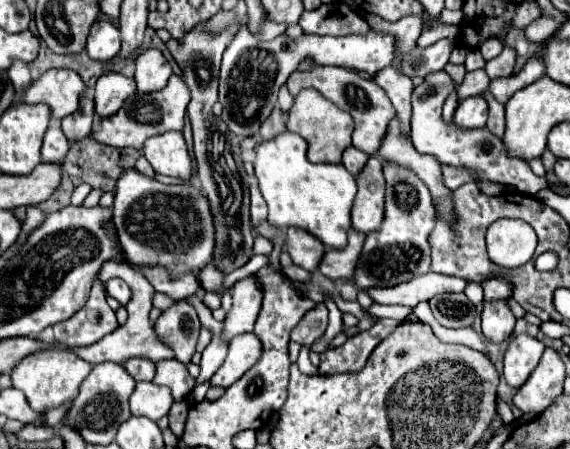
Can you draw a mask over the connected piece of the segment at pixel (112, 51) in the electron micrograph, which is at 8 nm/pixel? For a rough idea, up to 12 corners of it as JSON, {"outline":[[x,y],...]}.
{"outline":[[106,18],[92,24],[86,52],[112,60],[120,52],[118,28]]}

